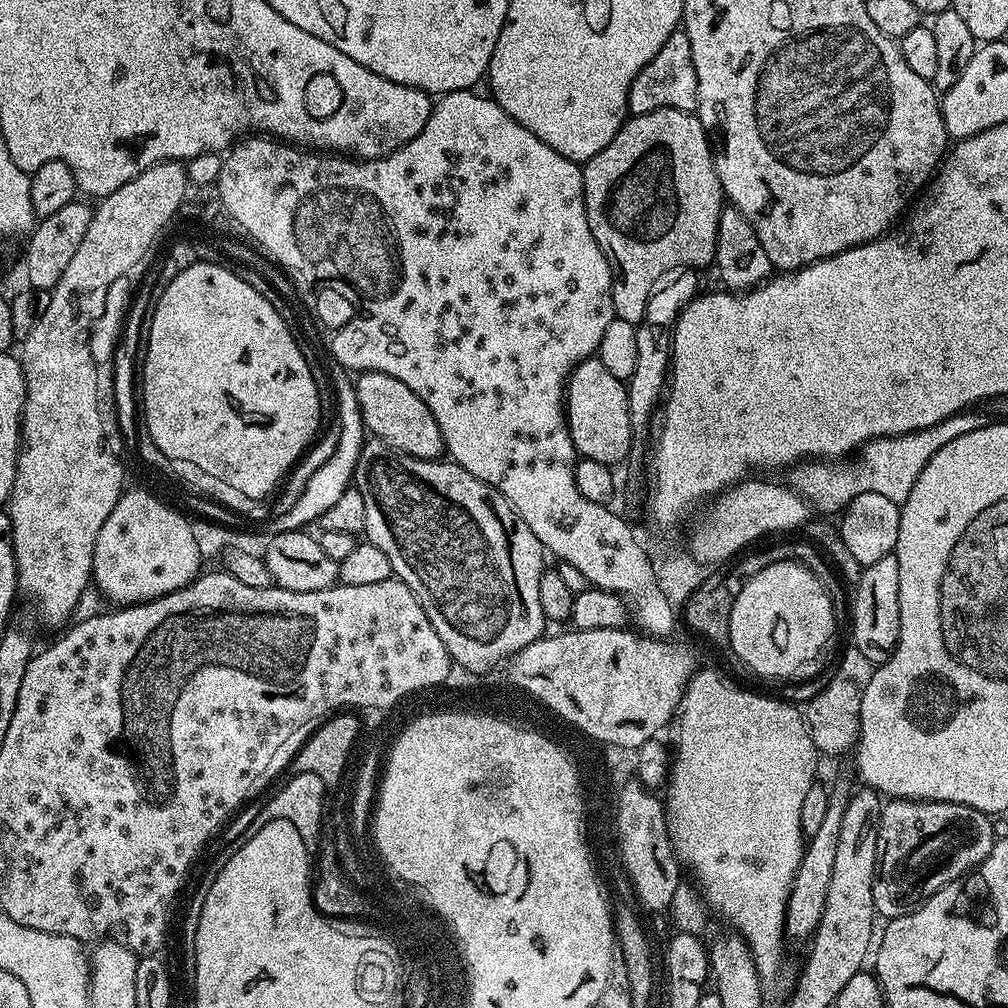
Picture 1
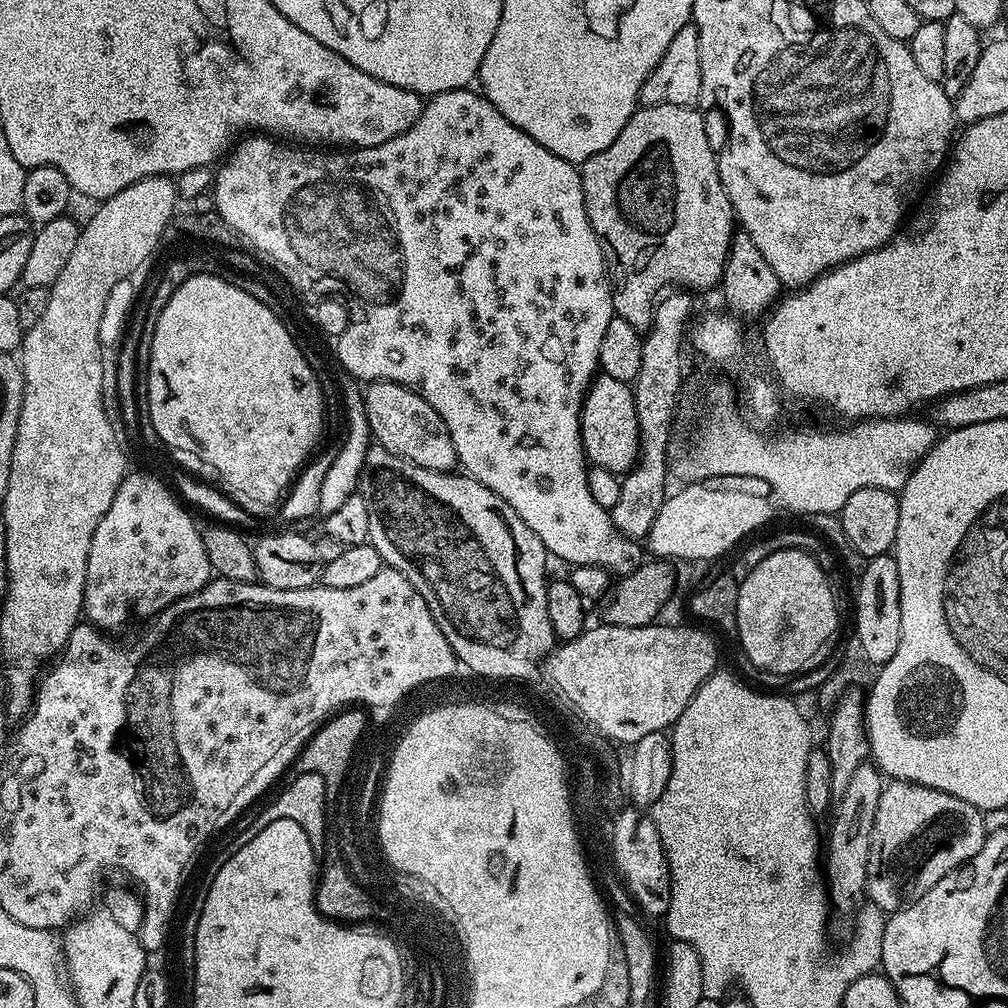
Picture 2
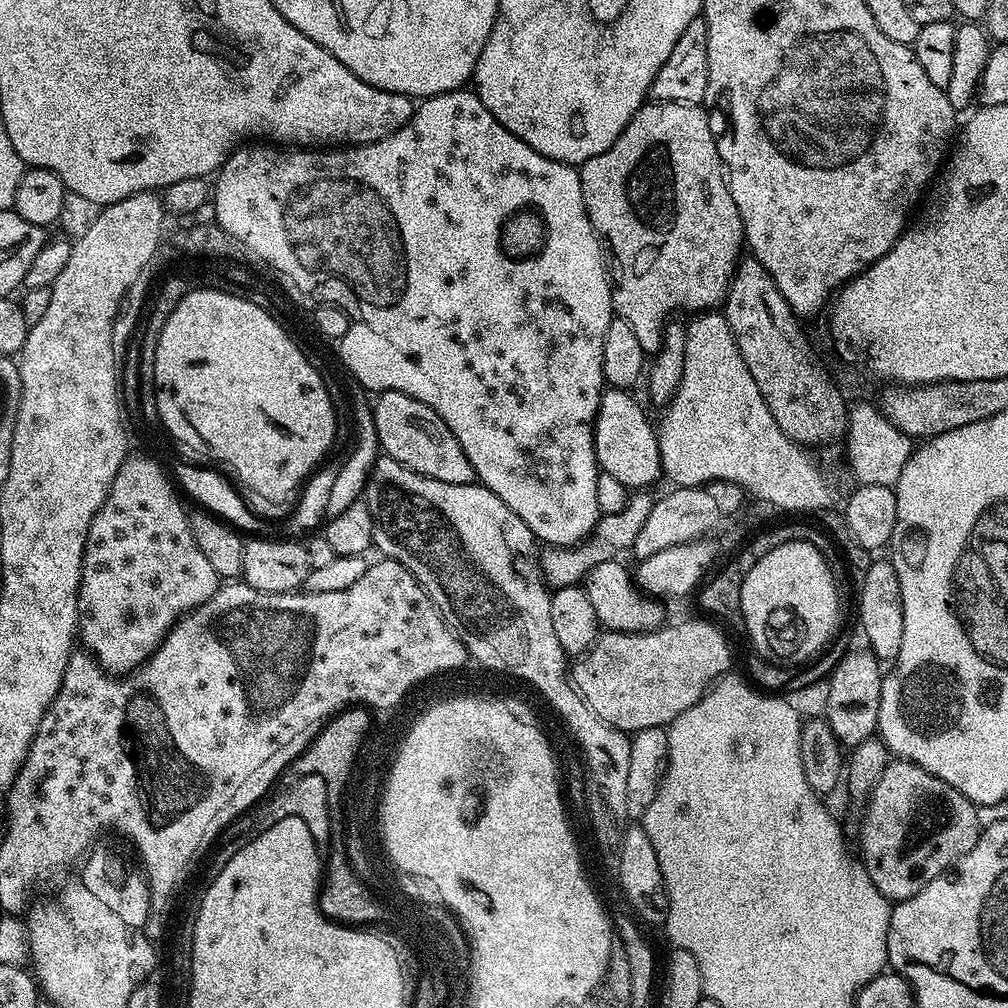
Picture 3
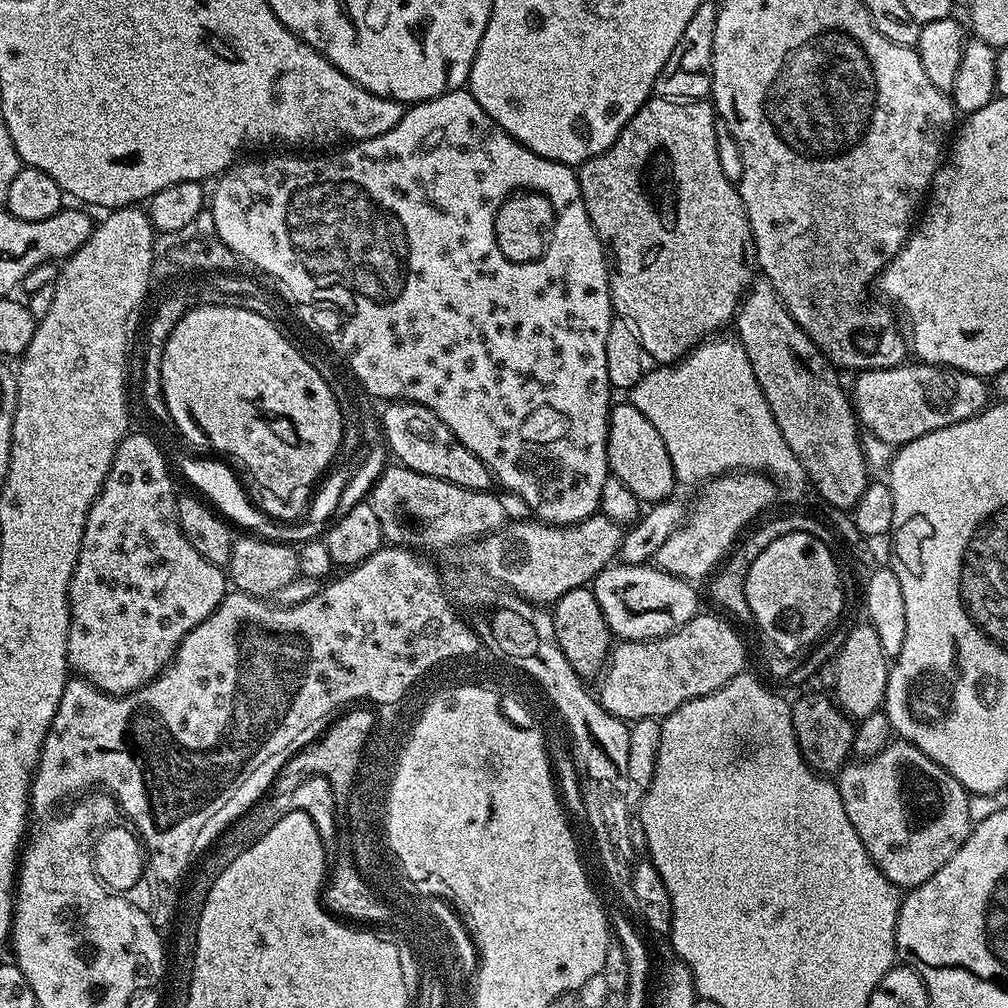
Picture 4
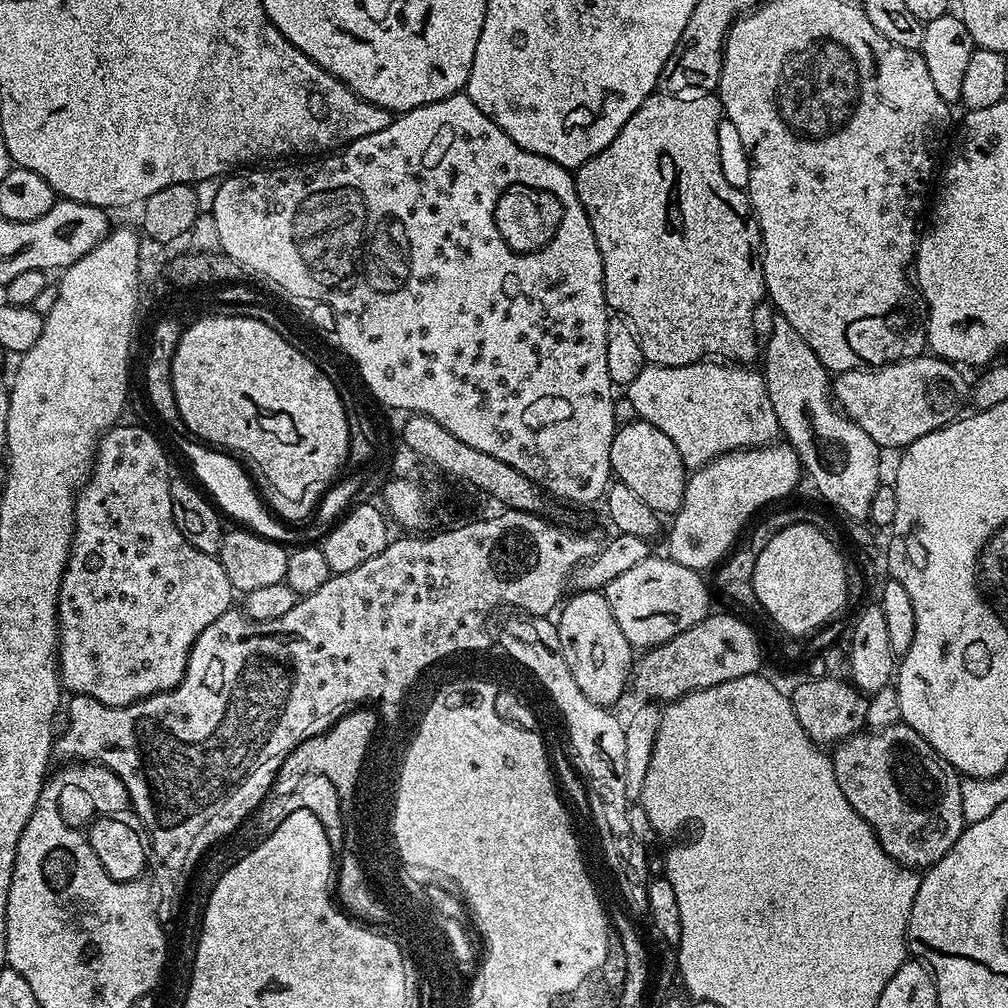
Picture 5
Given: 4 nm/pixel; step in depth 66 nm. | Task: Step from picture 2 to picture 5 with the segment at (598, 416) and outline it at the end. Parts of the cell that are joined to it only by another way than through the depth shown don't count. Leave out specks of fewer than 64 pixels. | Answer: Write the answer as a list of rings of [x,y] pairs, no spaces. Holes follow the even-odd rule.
[[[632,418],[629,424],[621,423],[614,434],[614,442],[610,446],[610,466],[613,477],[619,483],[630,486],[646,506],[656,513],[675,514],[682,506],[686,469],[684,459],[678,454],[678,448],[658,426],[650,426],[650,422]]]

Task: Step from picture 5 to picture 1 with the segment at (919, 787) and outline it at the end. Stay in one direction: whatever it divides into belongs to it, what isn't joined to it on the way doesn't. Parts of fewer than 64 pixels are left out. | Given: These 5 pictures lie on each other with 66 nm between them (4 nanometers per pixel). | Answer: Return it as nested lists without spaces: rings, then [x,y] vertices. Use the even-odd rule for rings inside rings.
[[[889,799],[880,810],[872,889],[881,917],[905,916],[951,880],[973,871],[994,843],[989,813],[937,800]]]

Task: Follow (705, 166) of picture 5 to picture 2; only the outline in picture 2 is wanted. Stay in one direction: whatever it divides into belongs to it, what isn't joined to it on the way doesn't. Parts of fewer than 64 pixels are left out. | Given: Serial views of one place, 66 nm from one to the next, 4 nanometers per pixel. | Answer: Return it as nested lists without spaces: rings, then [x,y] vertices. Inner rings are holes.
[[[686,104],[637,107],[630,122],[622,126],[622,134],[578,168],[588,221],[604,249],[604,262],[612,283],[613,313],[626,318],[641,334],[647,332],[652,309],[669,286],[697,290],[715,289],[719,285],[738,224],[718,174],[717,149],[712,149],[708,141],[708,128],[698,109]]]

